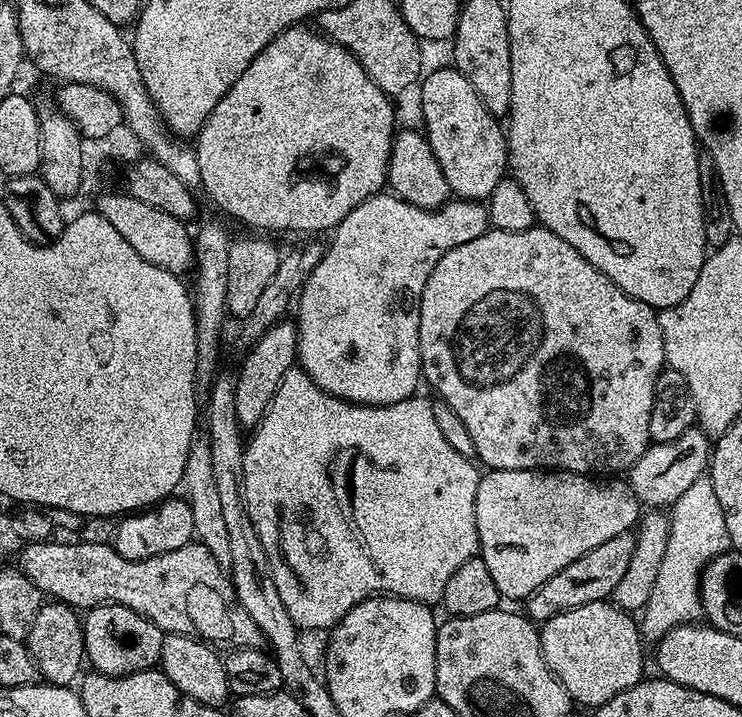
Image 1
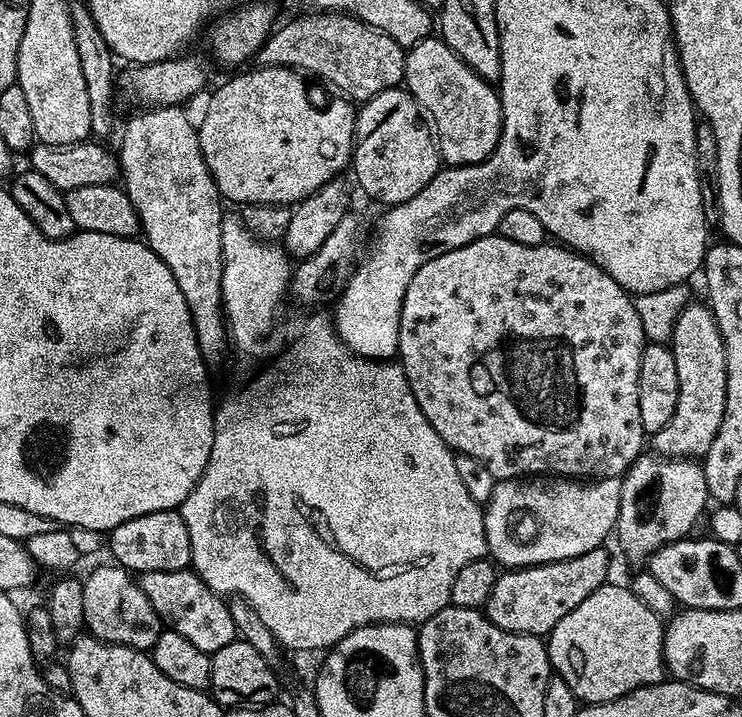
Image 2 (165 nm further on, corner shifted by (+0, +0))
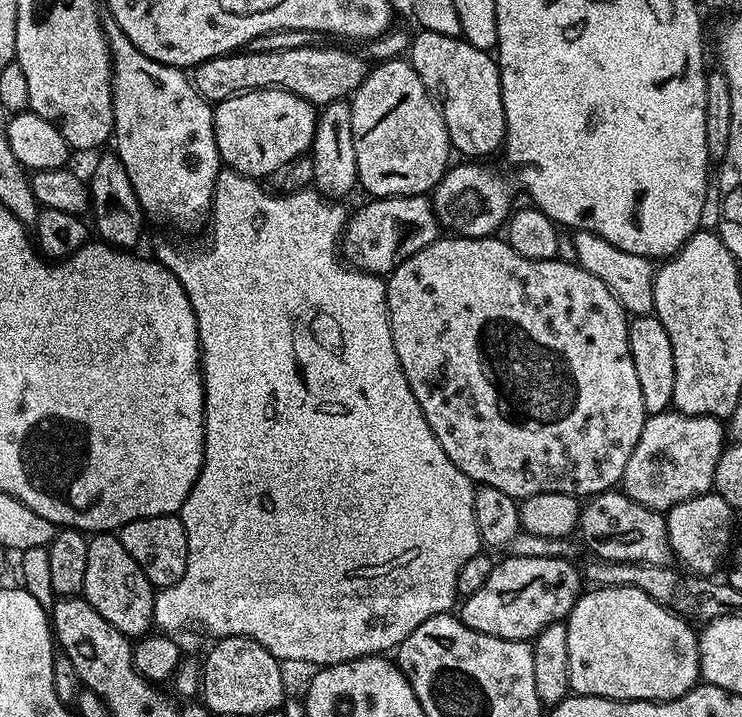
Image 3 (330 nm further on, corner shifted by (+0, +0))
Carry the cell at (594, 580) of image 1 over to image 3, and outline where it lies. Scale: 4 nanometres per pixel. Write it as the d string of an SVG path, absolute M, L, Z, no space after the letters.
M508 556L493 567L490 578L475 594L463 597L458 615L478 634L531 641L543 628L561 623L571 614L582 595L580 584L581 569L560 556Z

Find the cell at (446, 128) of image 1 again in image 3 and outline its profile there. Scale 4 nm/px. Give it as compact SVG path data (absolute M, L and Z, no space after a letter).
M423 30L417 31L417 36L413 35L410 40L410 47L406 53L407 59L414 66L414 70L418 74L418 78L422 78L422 86L426 86L426 90L431 94L442 114L444 125L448 131L448 142L453 149L456 148L461 152L464 158L484 158L480 156L488 156L491 152L499 153L504 143L504 131L506 130L506 118L504 117L504 107L502 106L502 86L500 85L500 66L495 59L485 49L475 48L465 42L460 36L447 36L446 34L434 34Z

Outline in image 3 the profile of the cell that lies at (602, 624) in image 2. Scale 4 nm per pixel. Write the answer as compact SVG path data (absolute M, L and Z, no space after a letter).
M593 587L588 591L566 618L570 689L575 695L673 700L701 683L698 632L685 617L654 602L642 590Z

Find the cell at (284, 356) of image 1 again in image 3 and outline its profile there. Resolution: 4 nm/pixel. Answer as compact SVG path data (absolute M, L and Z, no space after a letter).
M427 195L423 196L381 196L367 201L369 204L361 206L357 212L353 211L348 217L342 237L342 252L349 265L355 266L359 271L370 272L373 276L381 278L387 277L406 258L418 254L426 246L430 246L434 241L441 239L442 225L436 211L432 208L431 199Z

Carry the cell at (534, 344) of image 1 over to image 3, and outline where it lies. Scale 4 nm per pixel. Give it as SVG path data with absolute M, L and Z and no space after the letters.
M455 234L447 238L436 240L418 250L418 254L406 258L406 262L397 266L386 280L388 325L398 362L402 362L406 382L410 382L410 390L414 390L418 406L422 406L422 414L426 414L426 422L430 422L434 438L442 442L446 458L450 458L462 474L471 478L473 485L494 486L494 490L502 490L502 494L510 494L518 502L543 492L591 498L600 492L615 489L624 479L626 462L630 462L630 454L634 454L634 446L638 446L638 438L642 438L642 426L646 419L642 390L634 370L634 358L630 354L629 313L624 311L602 278L594 278L594 274L575 262L567 264L563 258L532 261L515 253L504 238L469 238Z

